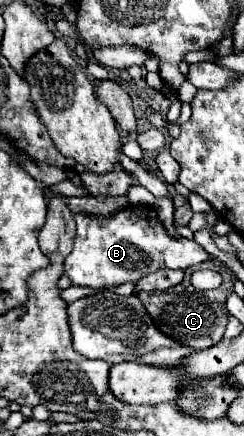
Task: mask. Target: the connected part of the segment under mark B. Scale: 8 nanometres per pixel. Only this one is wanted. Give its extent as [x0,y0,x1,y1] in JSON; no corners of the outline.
[63,206,207,286]

